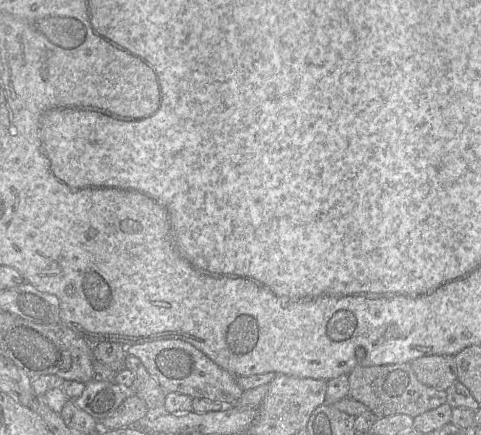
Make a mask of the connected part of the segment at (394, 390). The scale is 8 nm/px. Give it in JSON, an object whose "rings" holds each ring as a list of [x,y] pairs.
{"rings":[[[409,363],[357,366],[347,376],[349,382],[348,396],[363,403],[377,417],[406,414],[415,418],[424,412],[439,407],[446,403],[447,400],[447,392],[445,390],[435,389],[421,383],[417,379]]]}

